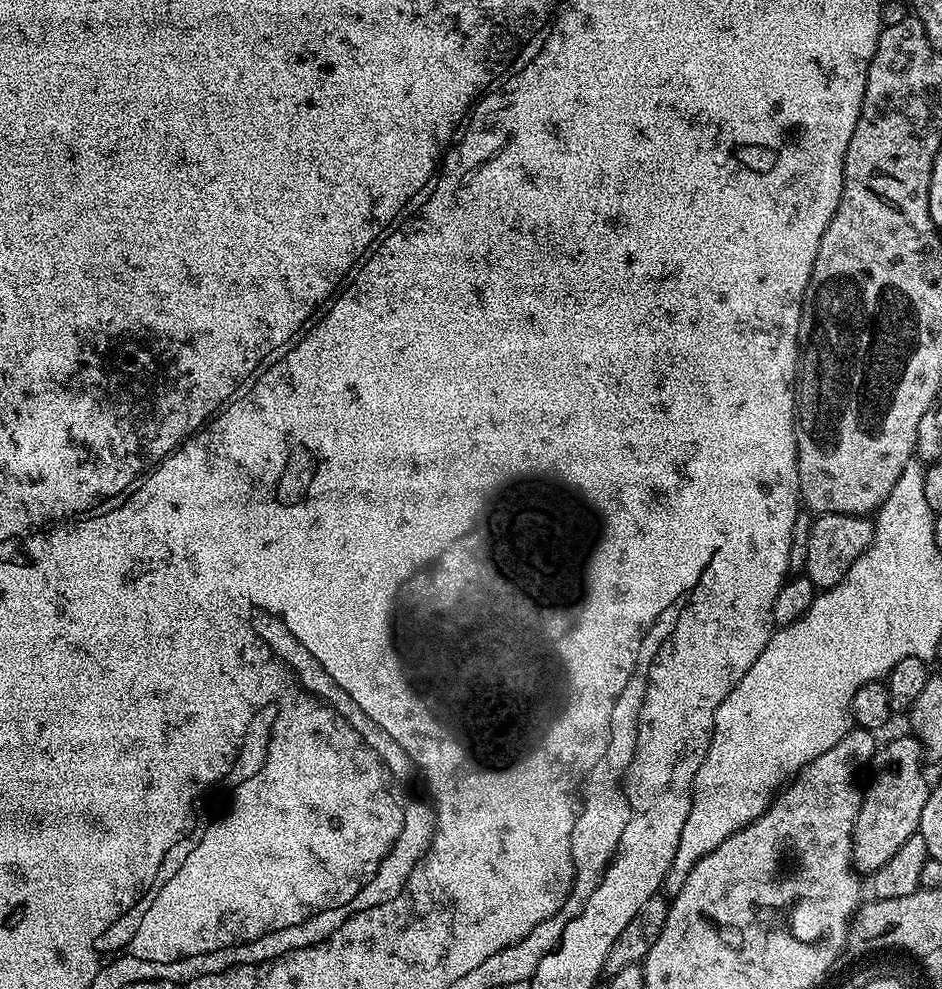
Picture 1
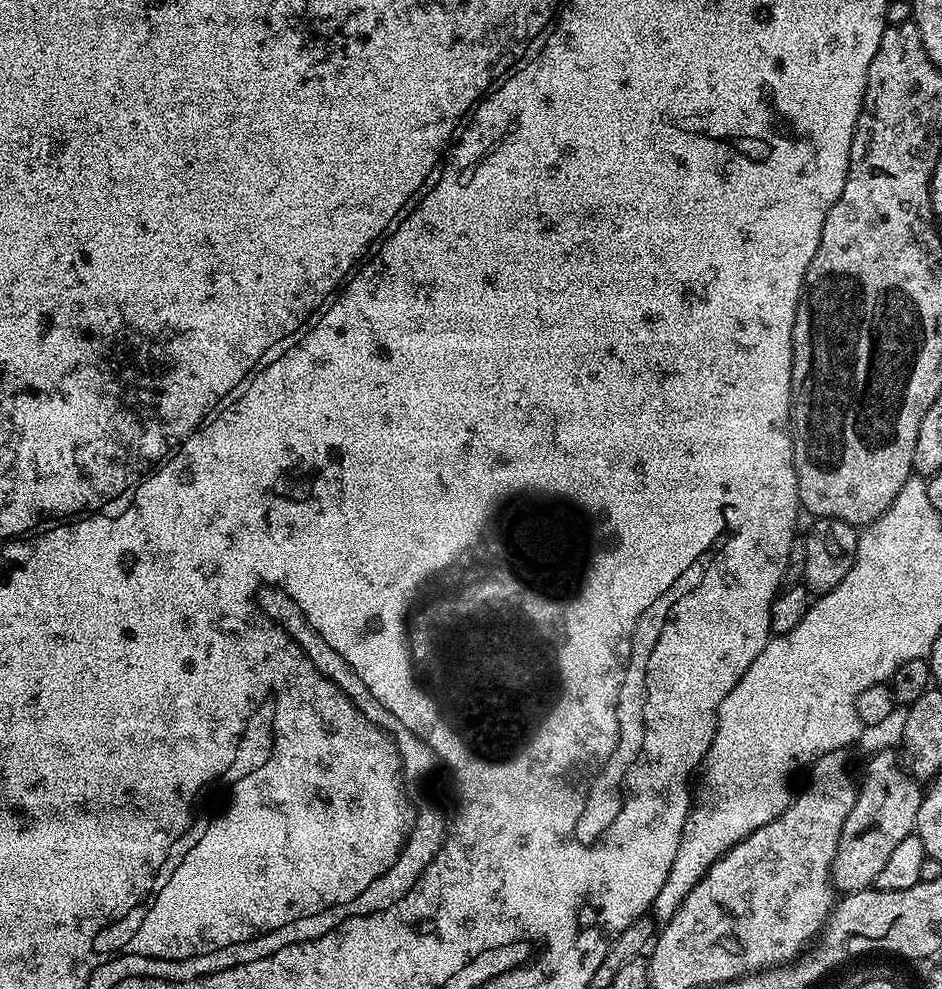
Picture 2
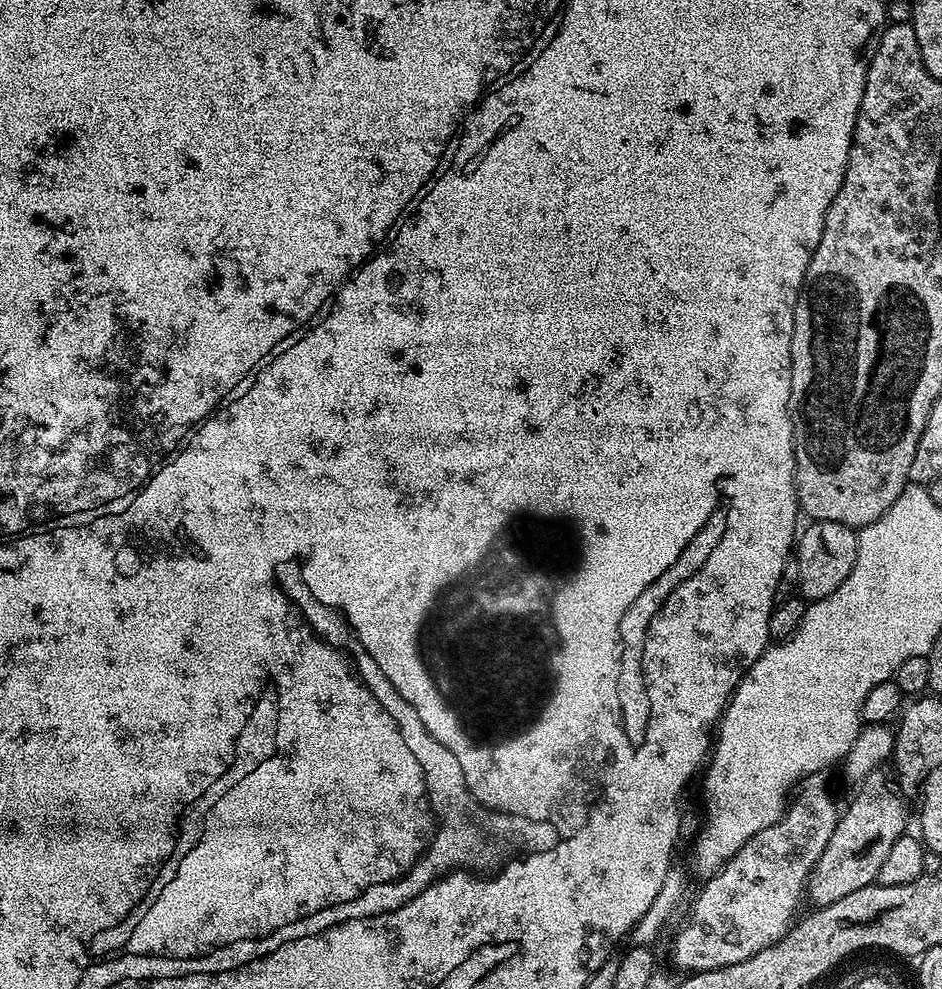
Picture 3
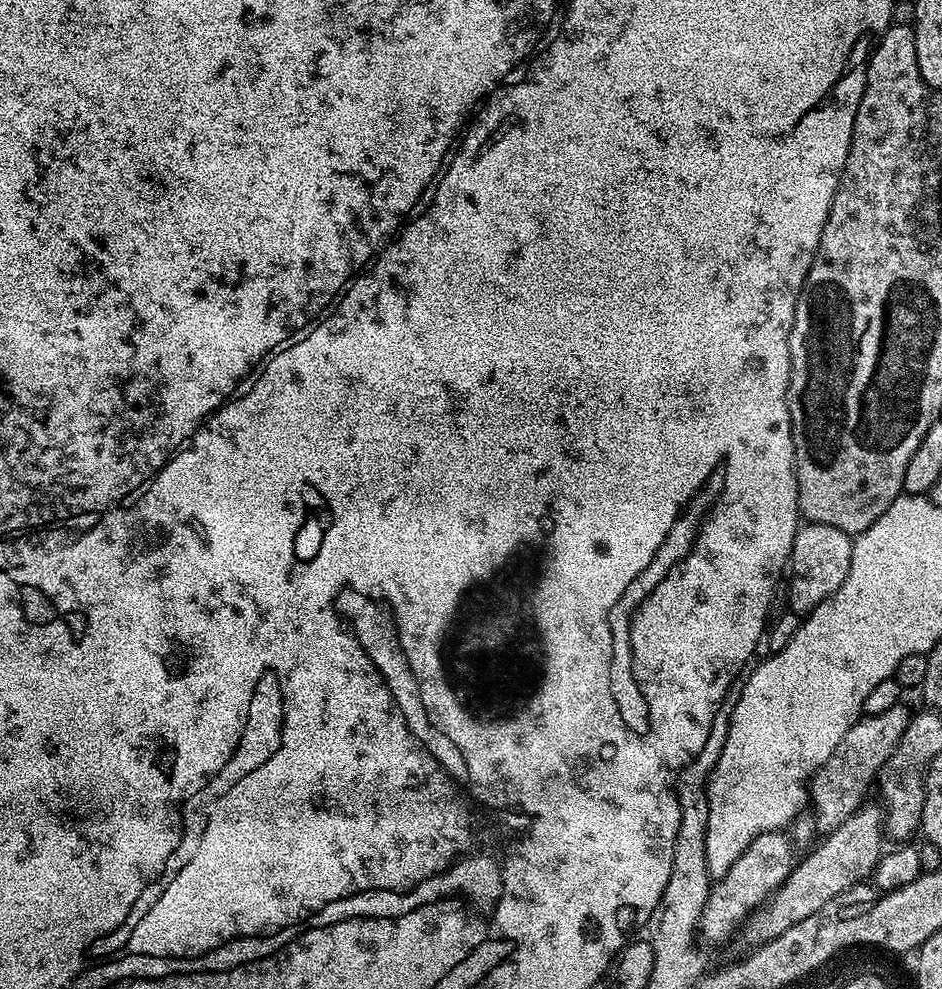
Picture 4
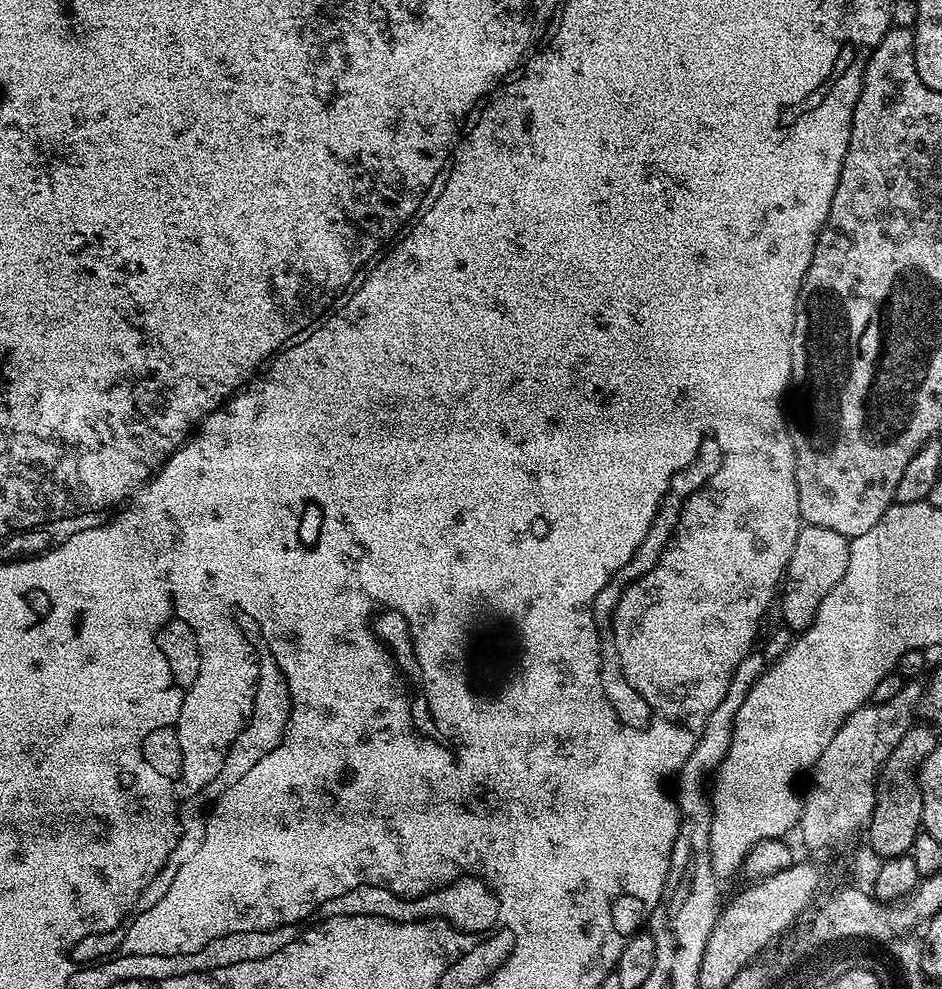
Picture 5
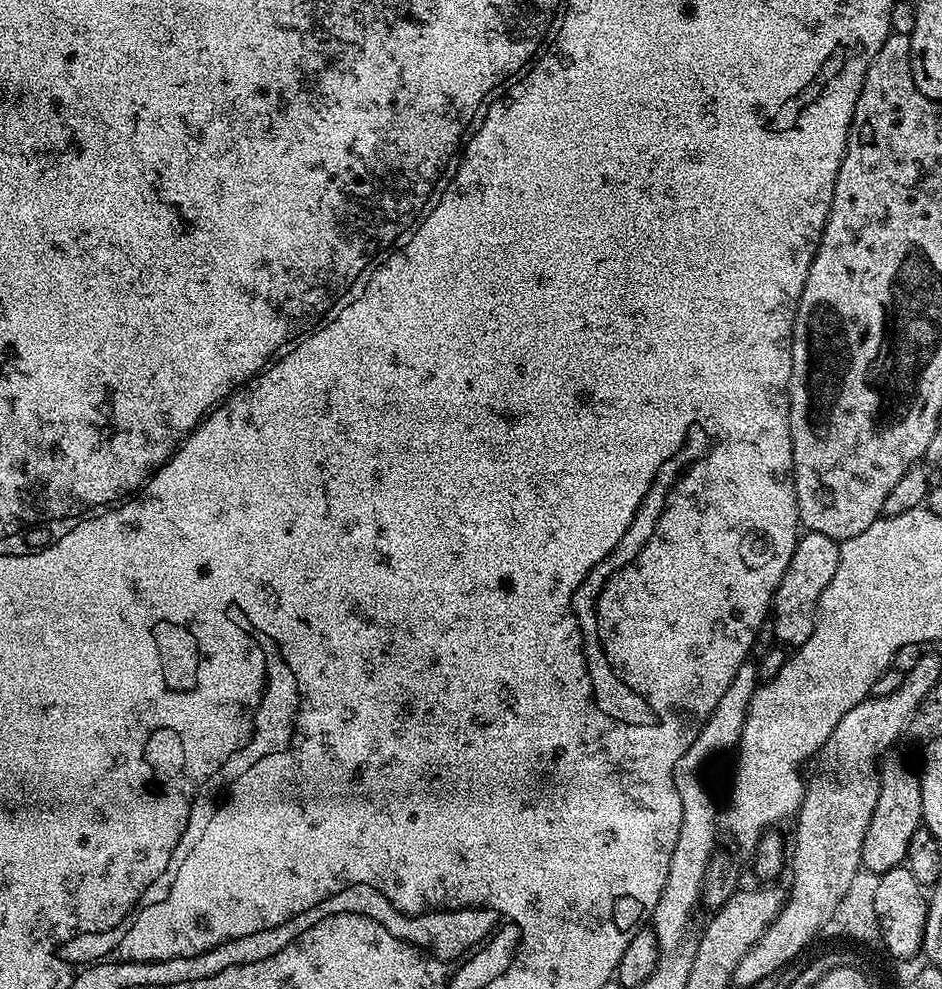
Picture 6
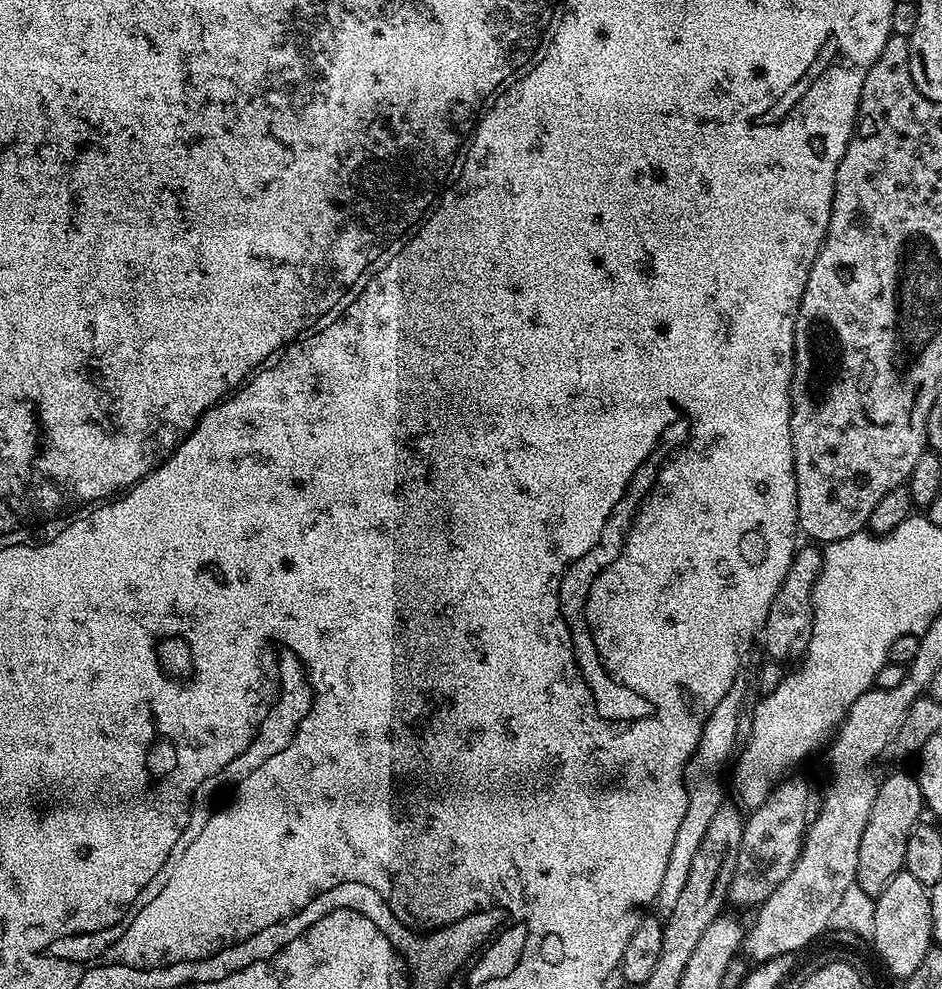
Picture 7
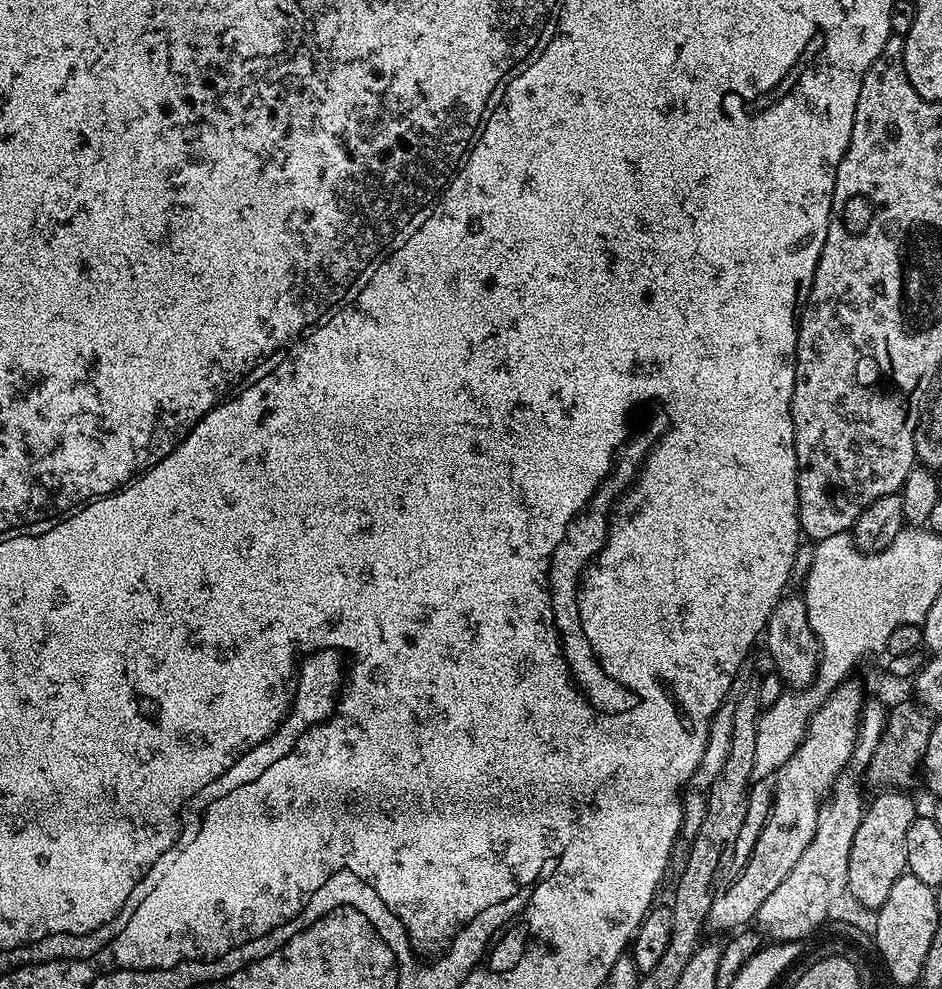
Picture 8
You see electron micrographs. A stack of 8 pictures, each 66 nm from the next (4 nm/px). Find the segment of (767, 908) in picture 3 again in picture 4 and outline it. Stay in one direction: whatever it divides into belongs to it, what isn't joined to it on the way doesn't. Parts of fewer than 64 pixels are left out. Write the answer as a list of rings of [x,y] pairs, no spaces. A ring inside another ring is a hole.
[[[801,814],[788,825],[786,831],[767,832],[754,838],[754,842],[746,846],[742,858],[738,858],[738,862],[726,870],[724,877],[709,887],[706,906],[700,915],[699,935],[703,939],[705,936],[712,944],[726,943],[735,934],[736,927],[740,923],[741,927],[777,888],[784,885],[798,863],[796,852],[807,853],[817,836],[815,819],[811,815]]]

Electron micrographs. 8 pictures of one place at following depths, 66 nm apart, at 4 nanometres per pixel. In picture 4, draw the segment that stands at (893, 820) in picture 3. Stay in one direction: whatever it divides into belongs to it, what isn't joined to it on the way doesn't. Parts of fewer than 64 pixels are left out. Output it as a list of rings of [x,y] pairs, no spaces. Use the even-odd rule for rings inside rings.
[[[865,802],[855,814],[846,818],[842,826],[827,833],[823,837],[824,841],[821,839],[797,863],[784,885],[777,888],[763,907],[747,921],[748,936],[756,940],[752,942],[761,945],[778,938],[778,934],[786,934],[792,924],[802,922],[802,918],[810,918],[810,914],[818,914],[818,910],[822,910],[826,902],[838,898],[838,894],[848,888],[867,881],[875,873],[876,863],[880,861],[886,848],[886,833],[883,807],[879,803],[872,803]]]

